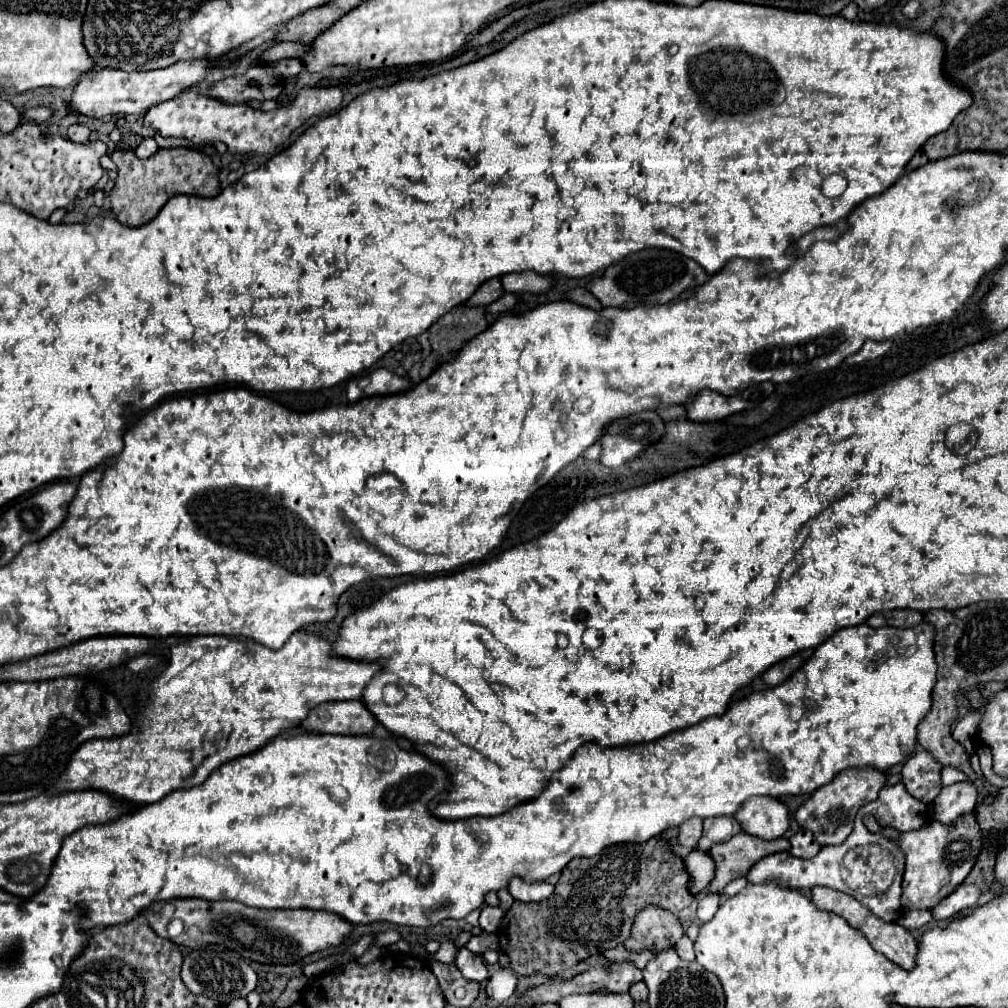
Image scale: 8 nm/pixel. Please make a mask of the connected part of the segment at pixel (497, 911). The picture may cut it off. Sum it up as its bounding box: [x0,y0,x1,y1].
[480,905,504,933]

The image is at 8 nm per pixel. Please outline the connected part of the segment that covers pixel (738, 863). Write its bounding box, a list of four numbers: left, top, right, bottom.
[708,833,790,895]

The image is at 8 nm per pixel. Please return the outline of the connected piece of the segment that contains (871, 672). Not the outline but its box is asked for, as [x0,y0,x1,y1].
[30,621,937,929]

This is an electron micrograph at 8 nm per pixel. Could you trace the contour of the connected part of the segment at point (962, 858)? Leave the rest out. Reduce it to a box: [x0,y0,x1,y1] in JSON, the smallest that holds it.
[864,813,982,909]

